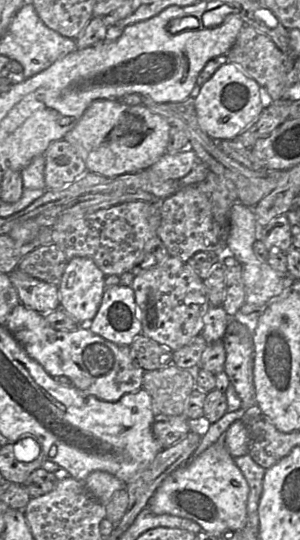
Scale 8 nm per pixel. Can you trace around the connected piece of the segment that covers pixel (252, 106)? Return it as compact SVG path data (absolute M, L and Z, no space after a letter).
M227 62L200 86L194 98L195 110L201 129L213 140L233 140L260 116L264 107L273 102L265 98L261 86L245 75L235 64Z

